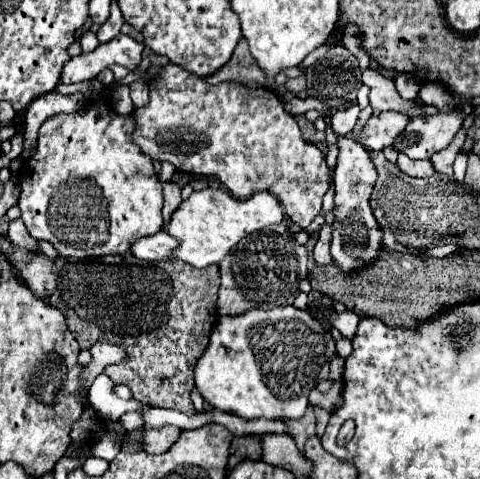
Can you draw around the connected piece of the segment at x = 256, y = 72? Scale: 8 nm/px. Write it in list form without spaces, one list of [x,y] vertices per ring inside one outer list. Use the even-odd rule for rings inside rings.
[[[245,37],[239,39],[231,61],[225,67],[221,67],[219,71],[215,71],[213,75],[203,77],[203,79],[209,83],[219,83],[219,81],[227,79],[227,81],[239,81],[239,83],[251,85],[251,87],[265,85],[265,75],[261,71],[261,67],[257,65],[257,61],[253,61]]]

